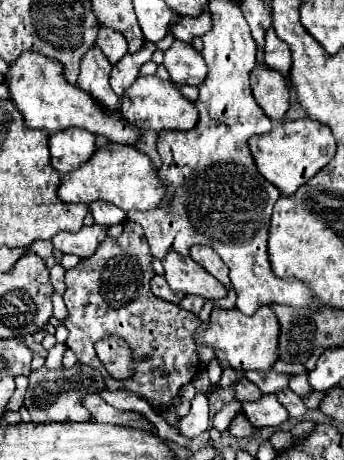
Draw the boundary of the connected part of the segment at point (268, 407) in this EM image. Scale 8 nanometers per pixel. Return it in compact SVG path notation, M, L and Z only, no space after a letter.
M262 395L260 401L242 403L242 411L256 427L278 427L290 417L276 395Z

